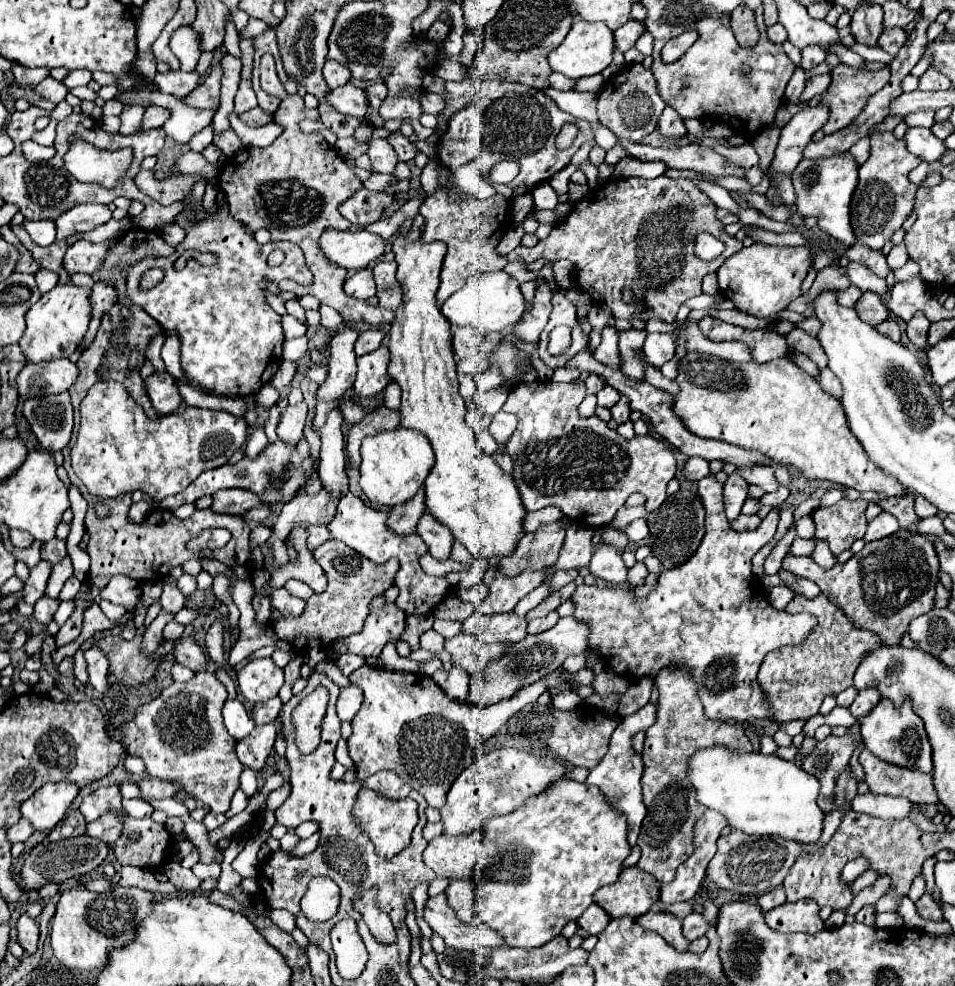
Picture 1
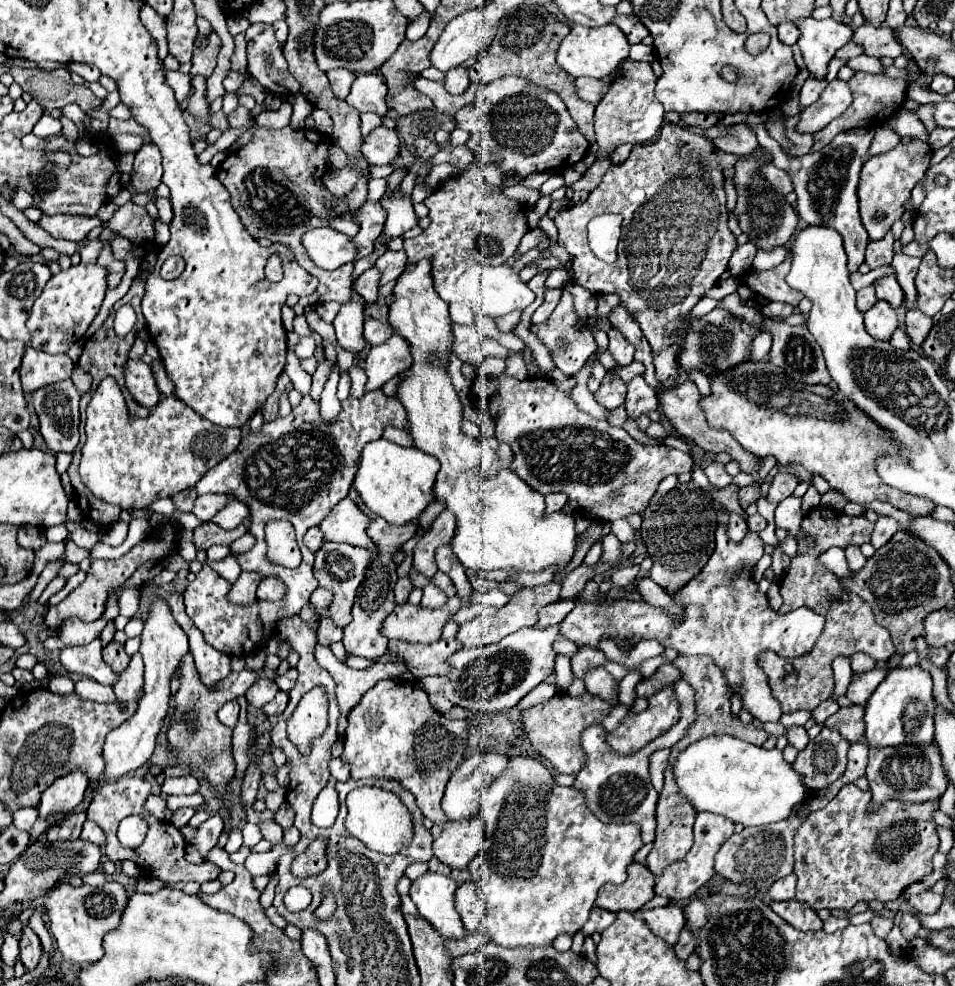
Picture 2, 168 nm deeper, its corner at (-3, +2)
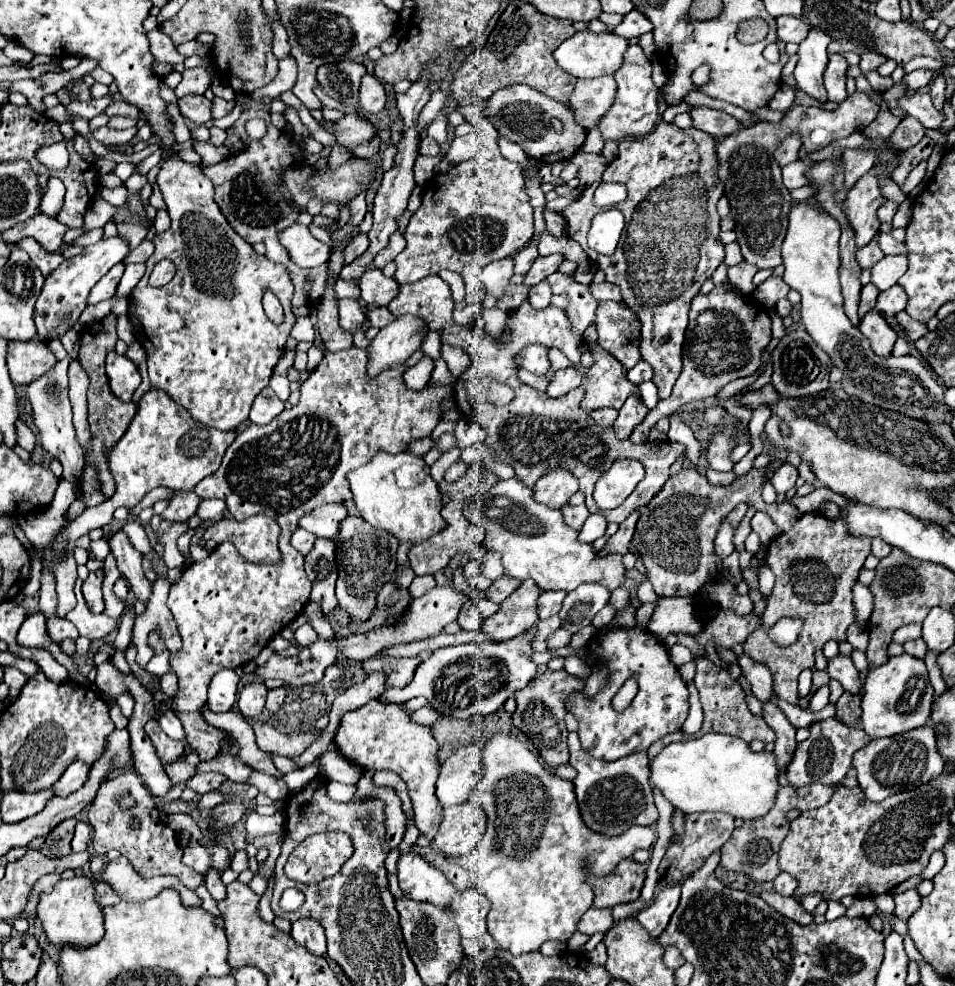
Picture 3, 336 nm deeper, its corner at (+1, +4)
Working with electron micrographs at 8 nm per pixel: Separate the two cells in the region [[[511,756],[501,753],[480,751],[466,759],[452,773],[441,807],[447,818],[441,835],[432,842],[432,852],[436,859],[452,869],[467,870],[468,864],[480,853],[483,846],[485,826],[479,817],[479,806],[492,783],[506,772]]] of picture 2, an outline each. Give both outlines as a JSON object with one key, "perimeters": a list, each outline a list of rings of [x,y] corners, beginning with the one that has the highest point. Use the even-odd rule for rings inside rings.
{"perimeters":[[[[480,751],[474,757],[466,759],[452,773],[447,789],[441,802],[441,807],[447,818],[447,822],[455,822],[479,816],[479,806],[482,798],[488,792],[492,783],[506,772],[511,756],[501,753],[488,753]]],[[[479,816],[447,822],[441,835],[432,842],[433,856],[452,869],[467,870],[480,853],[484,835],[485,826]]]]}

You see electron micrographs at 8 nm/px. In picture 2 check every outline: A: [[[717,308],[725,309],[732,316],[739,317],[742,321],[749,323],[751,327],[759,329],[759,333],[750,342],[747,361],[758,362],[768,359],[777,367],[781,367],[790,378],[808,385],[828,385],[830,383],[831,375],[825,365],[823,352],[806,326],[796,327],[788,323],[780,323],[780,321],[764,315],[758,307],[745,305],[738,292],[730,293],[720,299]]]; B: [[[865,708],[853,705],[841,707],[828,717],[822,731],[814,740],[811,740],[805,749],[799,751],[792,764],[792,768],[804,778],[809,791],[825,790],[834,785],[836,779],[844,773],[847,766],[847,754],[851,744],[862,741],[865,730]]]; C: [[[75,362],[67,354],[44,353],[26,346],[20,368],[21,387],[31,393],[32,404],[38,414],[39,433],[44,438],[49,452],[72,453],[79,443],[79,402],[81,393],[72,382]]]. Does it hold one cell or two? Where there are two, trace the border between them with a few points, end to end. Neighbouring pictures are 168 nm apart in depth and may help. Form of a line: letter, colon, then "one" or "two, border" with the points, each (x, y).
A: two, border (759, 331), (765, 331), (771, 337), (768, 358)
B: two, border (824, 727), (835, 728), (851, 743)
C: two, border (70, 379), (66, 378), (62, 381), (47, 384), (31, 394)

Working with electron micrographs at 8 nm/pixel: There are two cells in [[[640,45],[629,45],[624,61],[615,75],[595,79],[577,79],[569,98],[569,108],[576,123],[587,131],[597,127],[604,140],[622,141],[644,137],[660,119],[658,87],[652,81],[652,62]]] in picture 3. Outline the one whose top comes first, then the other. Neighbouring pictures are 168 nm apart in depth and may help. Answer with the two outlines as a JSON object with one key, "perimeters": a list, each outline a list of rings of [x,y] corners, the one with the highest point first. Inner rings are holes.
{"perimeters":[[[[629,45],[624,55],[624,61],[614,75],[614,80],[618,86],[616,100],[597,126],[606,142],[644,137],[652,131],[655,123],[660,119],[658,113],[659,89],[652,81],[652,62],[644,54],[640,45]]],[[[612,75],[595,79],[577,79],[569,98],[569,108],[576,123],[587,131],[600,123],[616,100],[617,83]]]]}

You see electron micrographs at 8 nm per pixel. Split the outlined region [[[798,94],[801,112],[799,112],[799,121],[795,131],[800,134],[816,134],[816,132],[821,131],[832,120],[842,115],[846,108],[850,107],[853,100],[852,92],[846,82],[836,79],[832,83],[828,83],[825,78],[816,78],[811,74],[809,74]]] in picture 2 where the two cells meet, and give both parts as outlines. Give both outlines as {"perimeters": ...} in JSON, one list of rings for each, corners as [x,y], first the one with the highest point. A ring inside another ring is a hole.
{"perimeters":[[[[809,74],[806,82],[802,85],[799,94],[801,109],[810,106],[819,99],[822,91],[828,86],[825,78],[816,78]]],[[[838,79],[829,82],[815,103],[801,109],[795,131],[800,134],[816,134],[842,115],[852,100],[853,95],[846,82]]]]}

